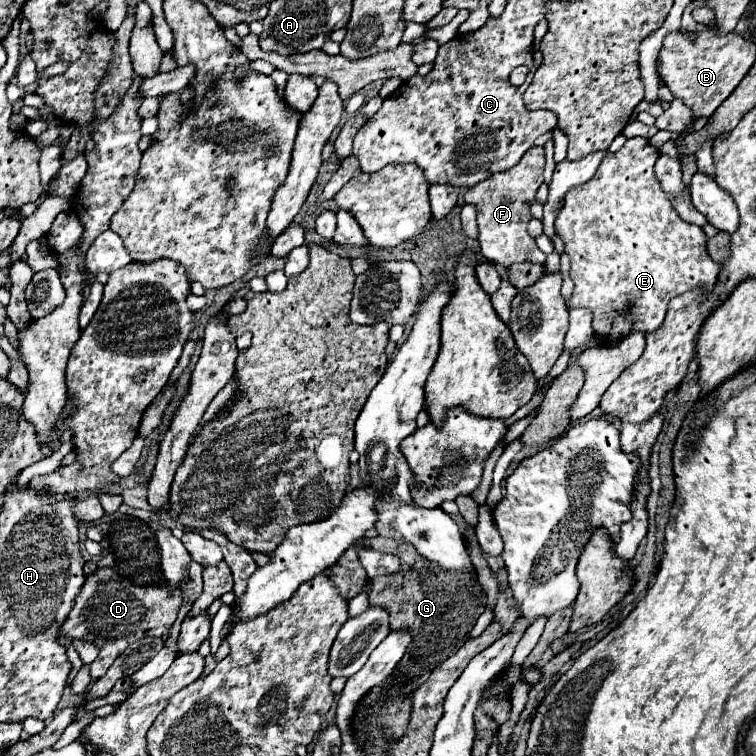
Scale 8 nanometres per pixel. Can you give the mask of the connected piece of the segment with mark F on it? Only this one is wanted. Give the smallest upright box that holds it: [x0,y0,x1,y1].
[465,147,546,269]

